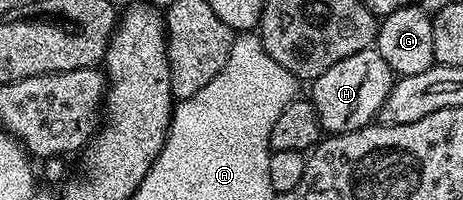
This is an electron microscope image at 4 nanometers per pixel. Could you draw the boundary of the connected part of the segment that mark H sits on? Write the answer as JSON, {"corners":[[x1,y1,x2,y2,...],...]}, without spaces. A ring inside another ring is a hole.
{"corners":[[374,48,353,52,353,56,337,60,333,68,325,68,325,72,321,72,321,76,310,83,309,100,315,106,320,127,332,135,348,134,372,125,385,104,395,79,396,75,391,73,389,64,385,64,385,56,381,56]]}

